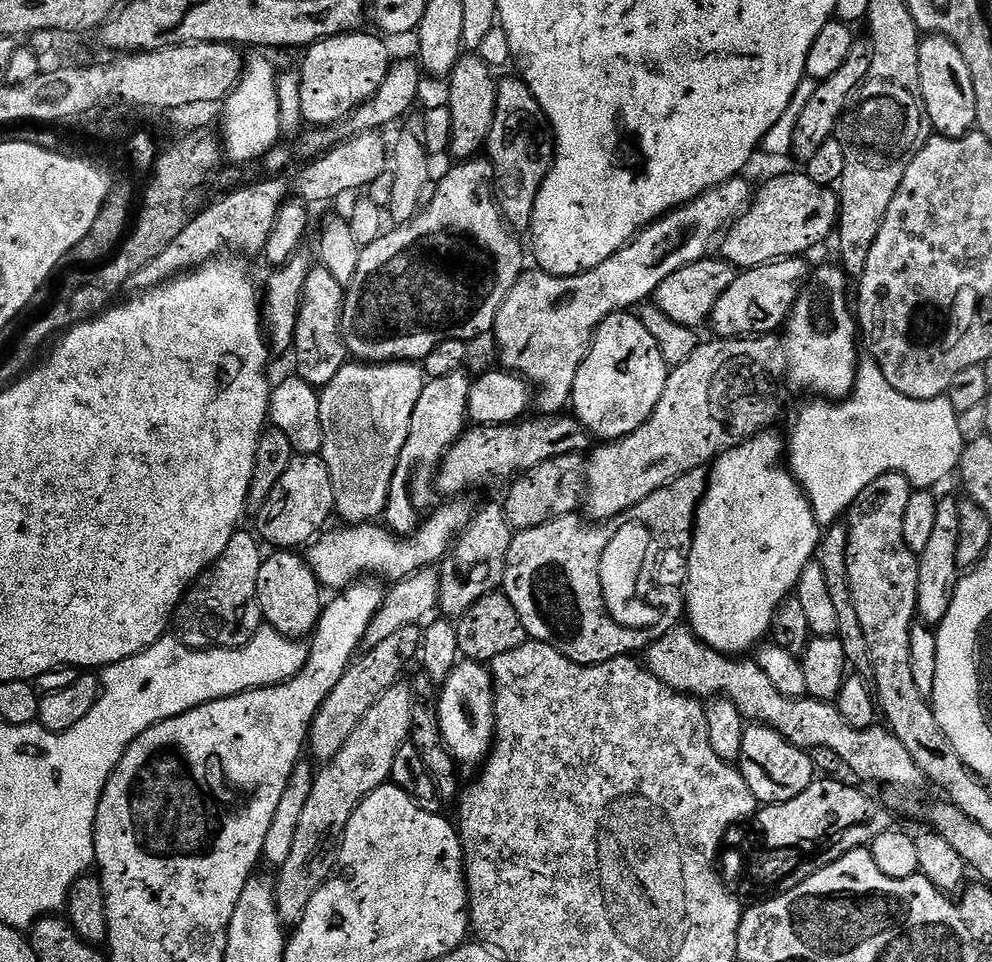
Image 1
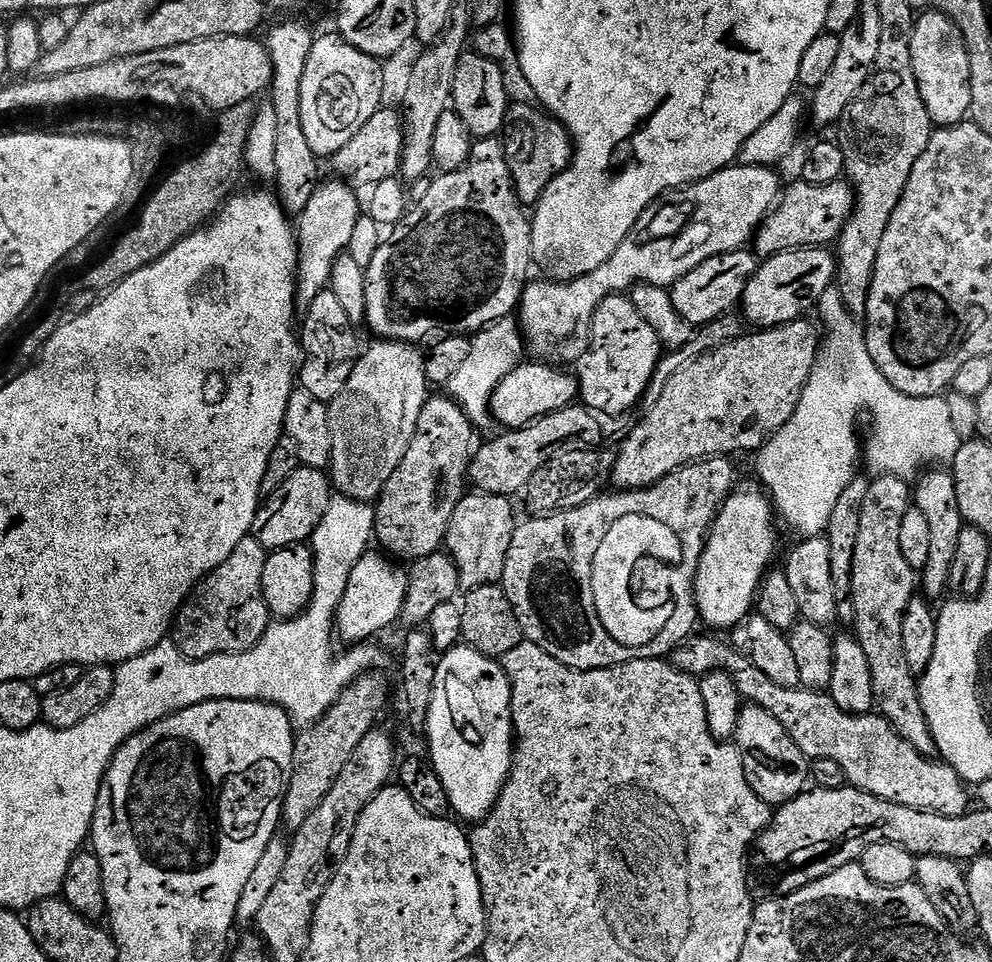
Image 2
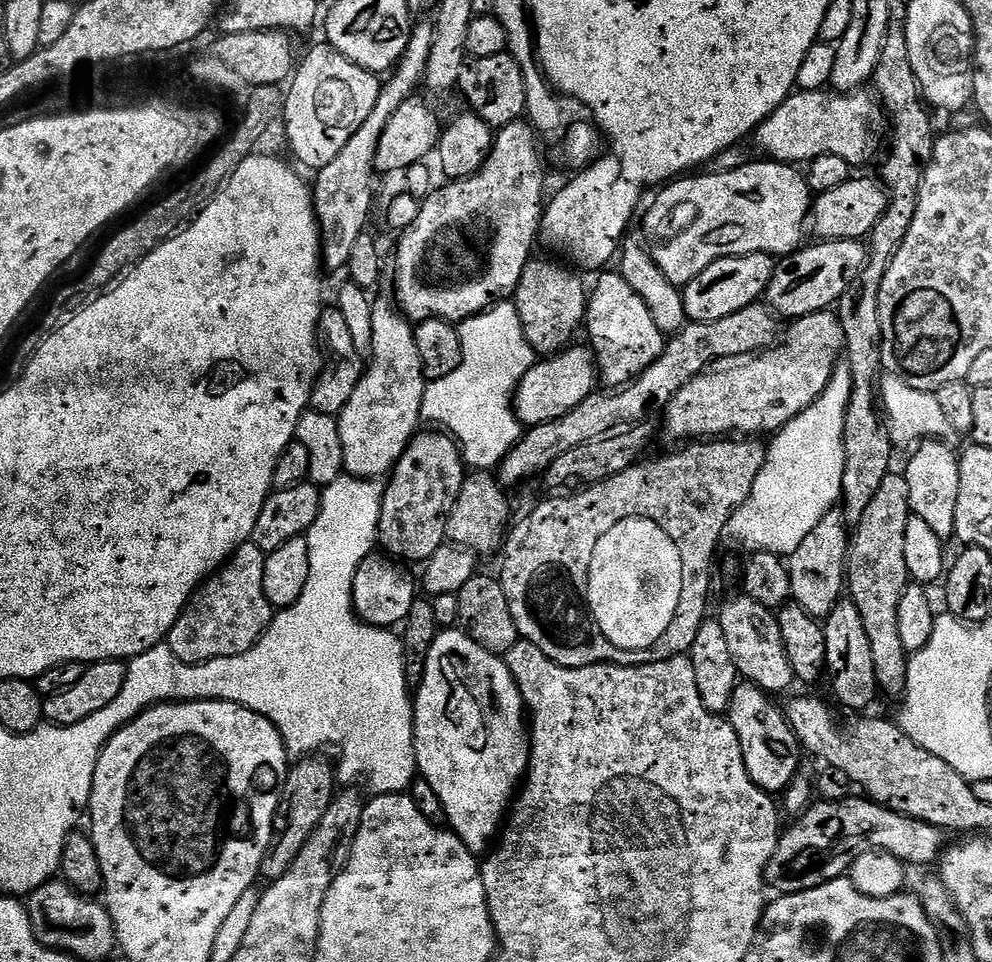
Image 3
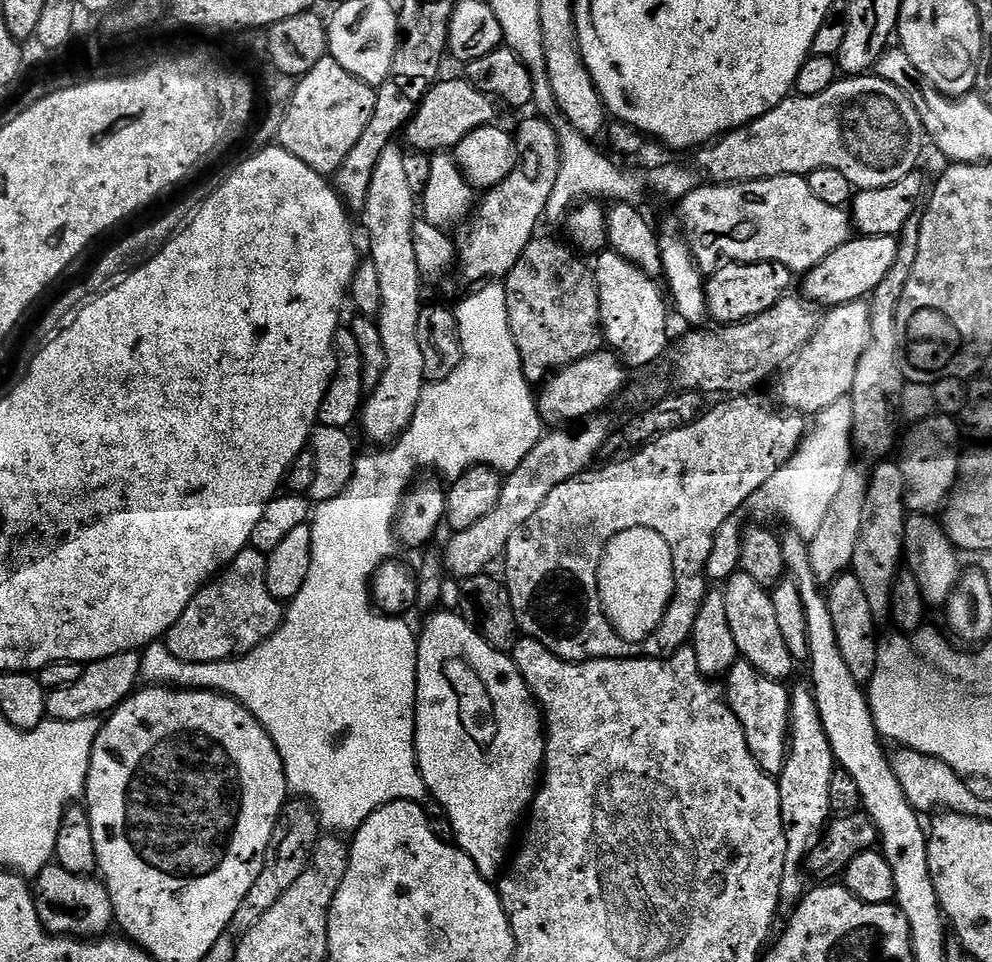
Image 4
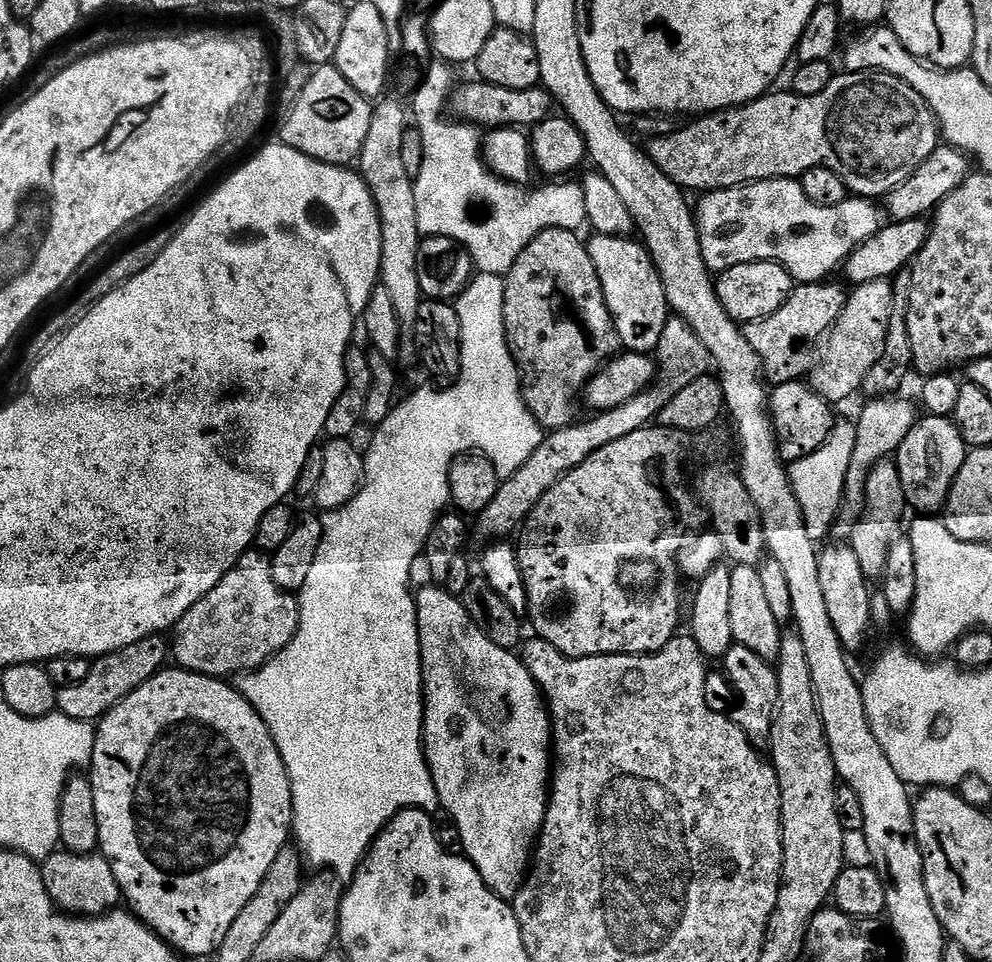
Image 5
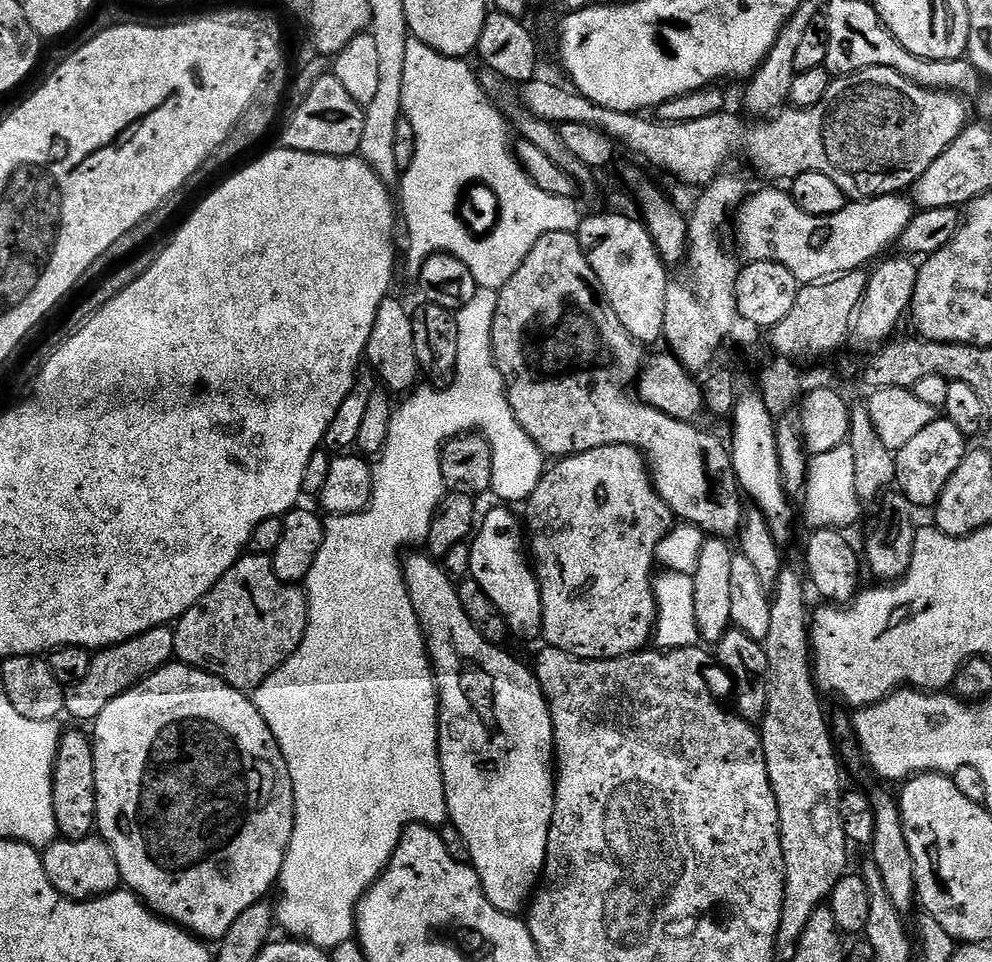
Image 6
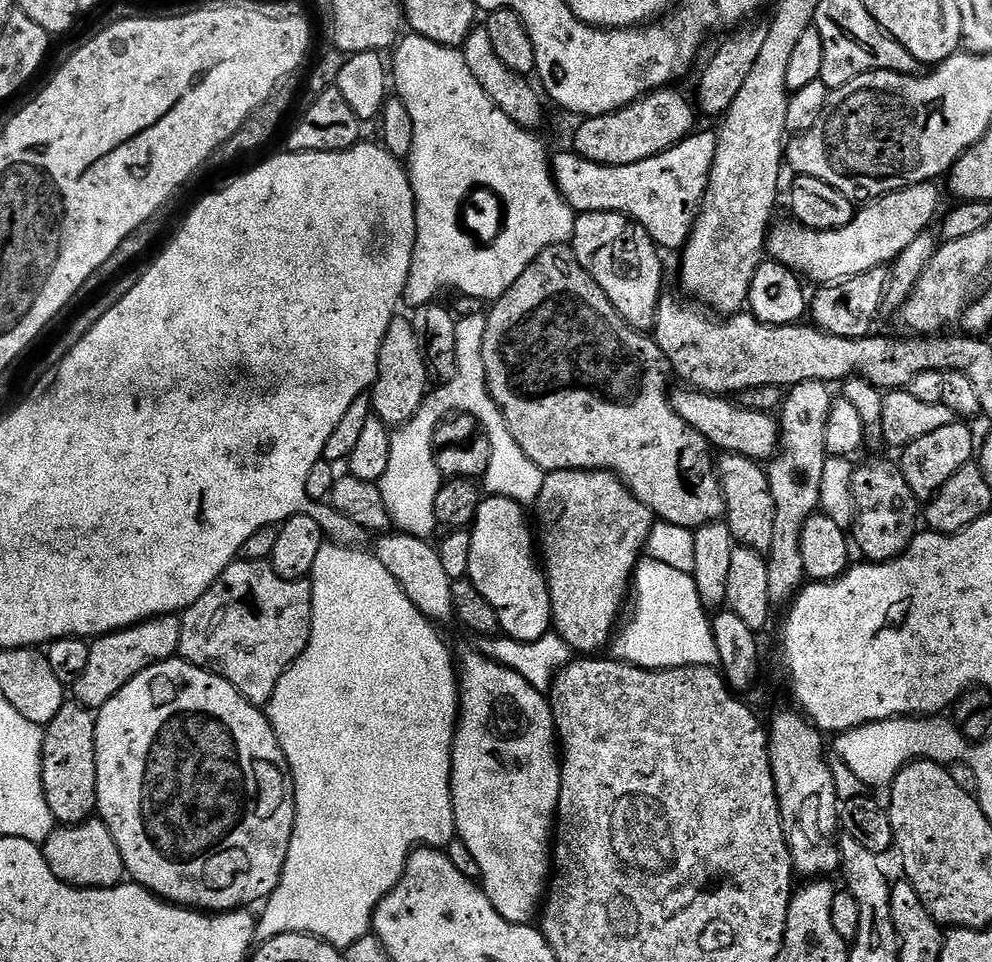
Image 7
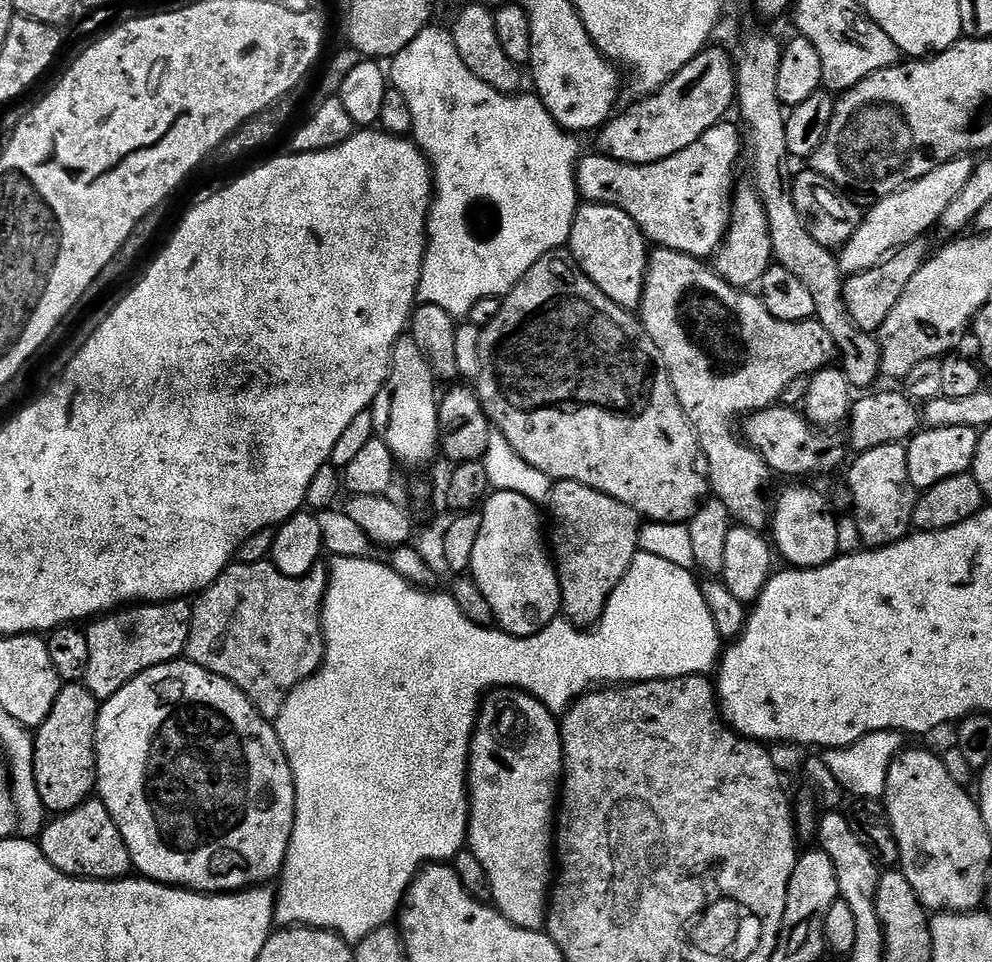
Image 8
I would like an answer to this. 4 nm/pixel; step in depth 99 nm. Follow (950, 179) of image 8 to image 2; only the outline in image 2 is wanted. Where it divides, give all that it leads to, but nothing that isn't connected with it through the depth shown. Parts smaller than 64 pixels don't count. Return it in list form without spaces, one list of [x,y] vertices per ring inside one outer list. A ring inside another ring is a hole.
[[[749,164],[723,168],[710,178],[675,189],[654,201],[644,211],[642,218],[638,218],[634,230],[630,230],[622,246],[618,246],[618,250],[614,250],[614,254],[610,254],[610,258],[602,262],[598,270],[577,280],[563,282],[553,282],[548,278],[533,279],[525,287],[518,309],[520,331],[530,352],[536,355],[533,357],[553,366],[575,365],[582,358],[582,354],[586,354],[588,340],[592,337],[592,319],[607,296],[631,293],[637,284],[653,284],[659,288],[671,289],[678,282],[678,278],[690,274],[694,266],[702,266],[706,258],[741,251],[747,245],[744,243],[747,240],[749,243],[755,237],[765,218],[777,207],[782,195],[782,183],[780,184],[776,174],[771,168],[759,168]]]

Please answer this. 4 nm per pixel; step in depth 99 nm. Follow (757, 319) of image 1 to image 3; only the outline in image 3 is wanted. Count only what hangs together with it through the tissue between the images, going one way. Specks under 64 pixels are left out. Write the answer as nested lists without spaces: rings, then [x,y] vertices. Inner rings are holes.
[[[858,240],[815,243],[783,257],[776,265],[766,300],[772,311],[781,317],[799,318],[831,309],[852,289],[852,283],[860,277],[868,260],[868,249]]]

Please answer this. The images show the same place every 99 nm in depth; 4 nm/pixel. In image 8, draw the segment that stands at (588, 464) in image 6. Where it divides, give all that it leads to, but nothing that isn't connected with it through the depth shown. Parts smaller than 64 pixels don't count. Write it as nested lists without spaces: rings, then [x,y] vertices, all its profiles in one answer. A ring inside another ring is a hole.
[[[557,480],[553,483],[552,492],[546,501],[546,512],[552,515],[556,529],[550,532],[550,548],[554,553],[556,573],[560,575],[560,602],[562,612],[567,619],[577,626],[591,626],[599,620],[606,610],[610,594],[622,582],[630,570],[633,558],[640,547],[640,529],[642,517],[630,506],[578,482]]]

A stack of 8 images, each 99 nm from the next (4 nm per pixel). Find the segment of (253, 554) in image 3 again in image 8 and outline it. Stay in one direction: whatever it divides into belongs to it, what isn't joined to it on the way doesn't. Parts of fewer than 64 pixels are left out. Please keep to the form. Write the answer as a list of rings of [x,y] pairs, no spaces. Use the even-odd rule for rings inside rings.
[[[233,562],[192,604],[187,659],[234,682],[262,714],[275,721],[286,698],[324,665],[324,596],[328,568],[315,564],[304,576],[282,574],[270,562]]]

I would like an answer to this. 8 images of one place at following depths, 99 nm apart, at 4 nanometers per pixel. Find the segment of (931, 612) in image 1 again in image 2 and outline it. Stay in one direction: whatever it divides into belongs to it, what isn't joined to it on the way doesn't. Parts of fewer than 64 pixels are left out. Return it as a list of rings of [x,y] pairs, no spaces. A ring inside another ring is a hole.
[[[925,471],[914,484],[914,506],[922,510],[930,526],[930,558],[926,558],[926,566],[922,570],[922,592],[929,601],[936,602],[943,592],[949,591],[950,566],[954,566],[954,554],[958,550],[958,534],[962,534],[962,530],[966,527],[962,510],[958,510],[958,486],[951,471]]]

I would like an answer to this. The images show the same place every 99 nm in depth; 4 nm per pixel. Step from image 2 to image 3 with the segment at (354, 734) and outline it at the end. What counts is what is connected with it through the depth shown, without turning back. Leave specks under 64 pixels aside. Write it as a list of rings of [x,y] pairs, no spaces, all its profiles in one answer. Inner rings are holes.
[[[313,754],[307,758],[300,758],[289,767],[288,777],[284,779],[284,787],[280,789],[278,810],[274,814],[274,826],[270,846],[266,846],[264,861],[260,867],[260,876],[271,882],[282,878],[290,866],[294,866],[294,858],[306,846],[306,838],[314,834],[314,826],[322,822],[322,814],[330,806],[330,802],[338,794],[338,772],[319,755]]]

